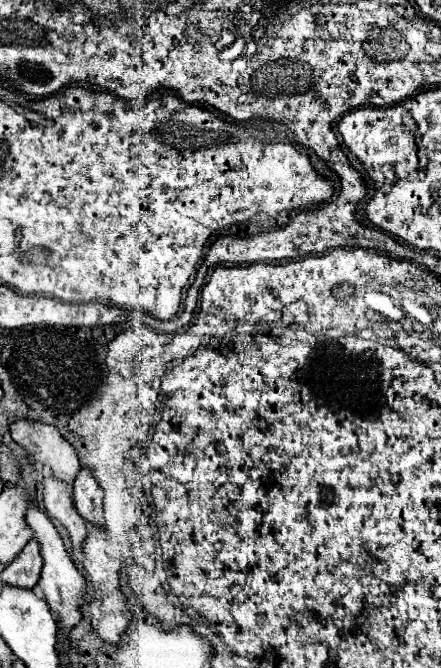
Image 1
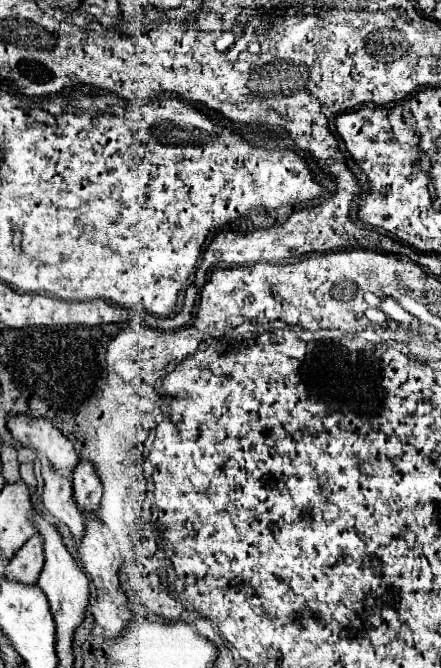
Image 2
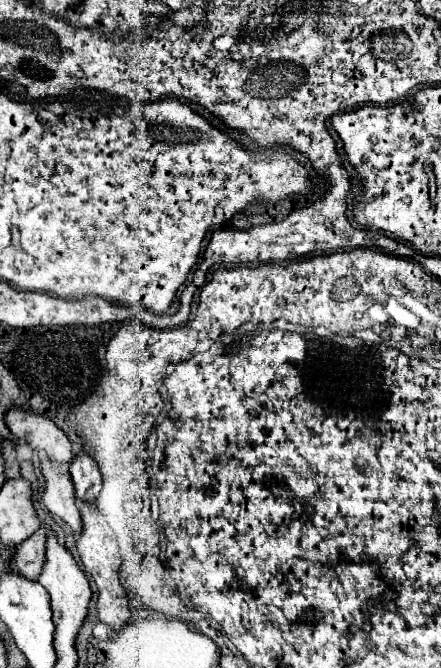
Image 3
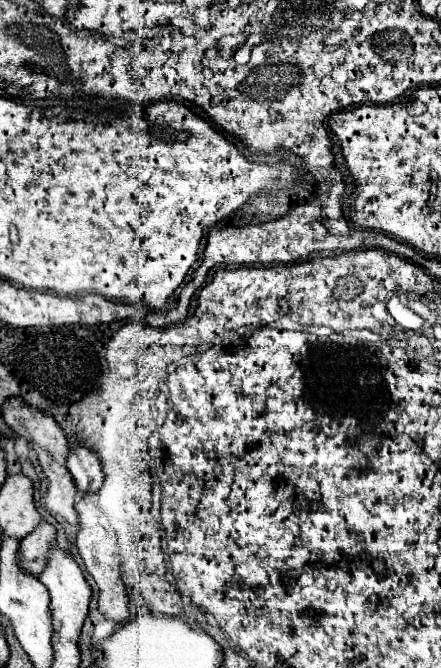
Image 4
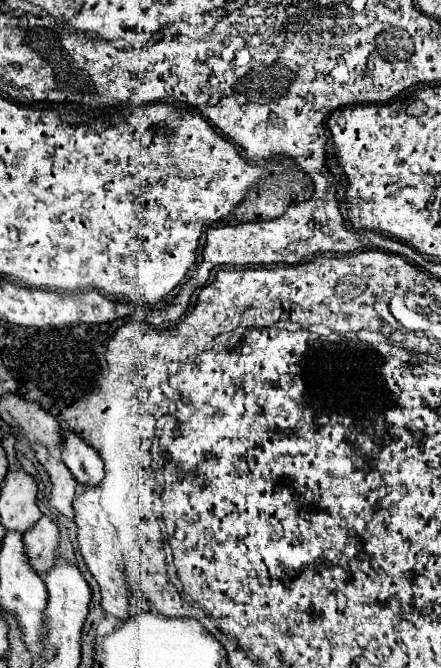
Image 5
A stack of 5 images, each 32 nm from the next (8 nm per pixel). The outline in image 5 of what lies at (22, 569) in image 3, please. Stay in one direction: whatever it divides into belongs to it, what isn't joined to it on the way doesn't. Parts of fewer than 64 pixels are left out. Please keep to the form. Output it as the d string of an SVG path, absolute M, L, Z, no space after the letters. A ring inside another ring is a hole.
M42 516L28 532L24 532L24 544L30 564L36 572L46 572L56 558L60 530L50 516Z

